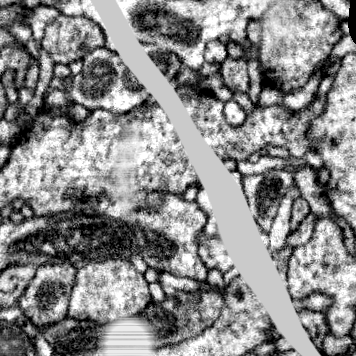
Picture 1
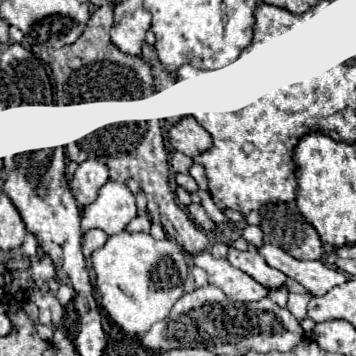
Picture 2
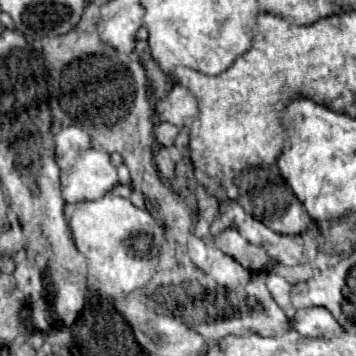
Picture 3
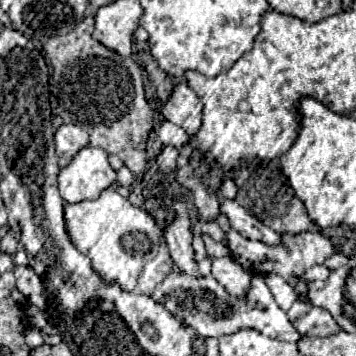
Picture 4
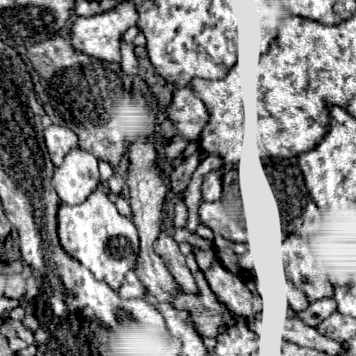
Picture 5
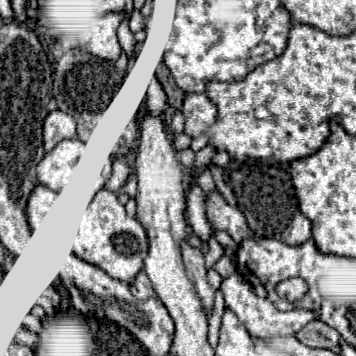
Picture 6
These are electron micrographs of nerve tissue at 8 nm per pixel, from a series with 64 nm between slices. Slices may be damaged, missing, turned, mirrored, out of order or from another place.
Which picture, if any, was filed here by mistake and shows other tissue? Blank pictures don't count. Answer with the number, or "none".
1

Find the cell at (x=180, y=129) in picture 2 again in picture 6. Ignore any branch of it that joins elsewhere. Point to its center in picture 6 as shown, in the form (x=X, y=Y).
(x=199, y=115)

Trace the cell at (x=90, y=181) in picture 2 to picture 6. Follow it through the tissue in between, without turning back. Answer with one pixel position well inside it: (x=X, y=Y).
(x=59, y=127)

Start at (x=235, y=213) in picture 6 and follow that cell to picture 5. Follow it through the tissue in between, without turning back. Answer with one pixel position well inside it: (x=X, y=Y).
(x=213, y=215)

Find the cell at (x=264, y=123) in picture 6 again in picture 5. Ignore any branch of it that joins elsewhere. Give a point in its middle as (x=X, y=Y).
(x=274, y=112)

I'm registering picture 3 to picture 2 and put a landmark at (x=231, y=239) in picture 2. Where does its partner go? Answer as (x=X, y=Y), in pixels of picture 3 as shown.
(x=214, y=219)

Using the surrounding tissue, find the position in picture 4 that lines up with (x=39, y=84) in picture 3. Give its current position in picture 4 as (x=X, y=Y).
(x=39, y=84)

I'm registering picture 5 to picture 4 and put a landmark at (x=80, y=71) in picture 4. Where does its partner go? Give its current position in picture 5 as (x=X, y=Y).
(x=65, y=77)

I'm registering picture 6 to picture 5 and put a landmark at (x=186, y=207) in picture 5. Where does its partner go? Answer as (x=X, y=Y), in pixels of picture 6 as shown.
(x=203, y=209)

